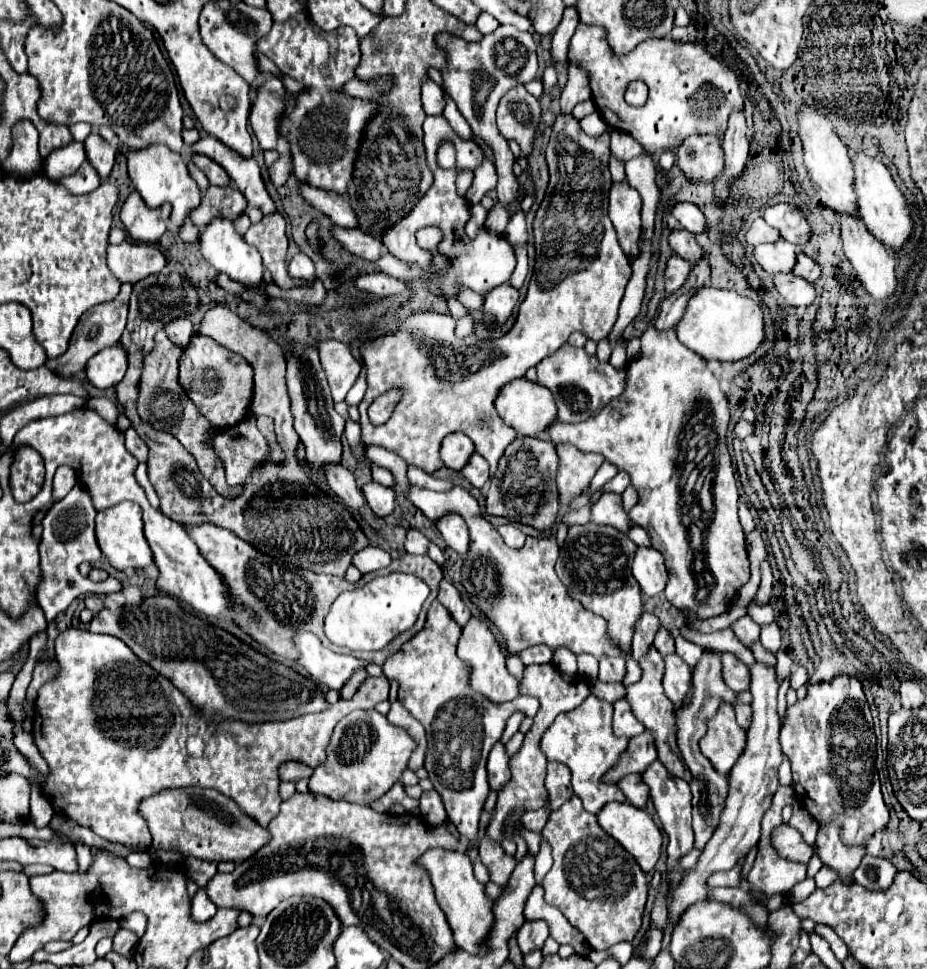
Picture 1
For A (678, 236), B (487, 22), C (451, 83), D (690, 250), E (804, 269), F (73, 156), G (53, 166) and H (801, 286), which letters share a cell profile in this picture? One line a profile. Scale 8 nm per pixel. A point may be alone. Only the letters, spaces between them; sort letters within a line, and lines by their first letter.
A D
B
C
E
F G
H

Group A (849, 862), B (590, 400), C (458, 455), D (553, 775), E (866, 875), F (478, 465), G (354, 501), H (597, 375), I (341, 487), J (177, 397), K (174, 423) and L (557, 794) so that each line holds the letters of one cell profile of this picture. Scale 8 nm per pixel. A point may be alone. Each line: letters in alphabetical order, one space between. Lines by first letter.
A
B H
C
D L
E
F
G I
J K

